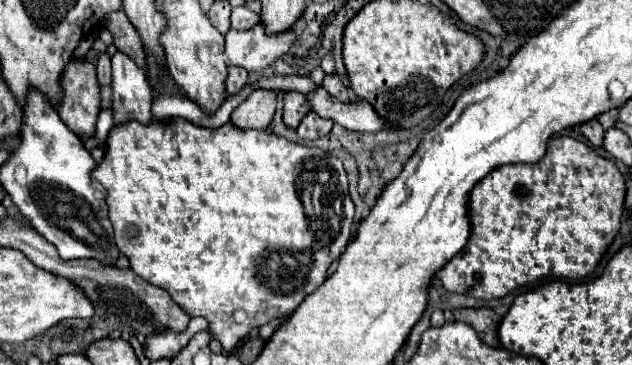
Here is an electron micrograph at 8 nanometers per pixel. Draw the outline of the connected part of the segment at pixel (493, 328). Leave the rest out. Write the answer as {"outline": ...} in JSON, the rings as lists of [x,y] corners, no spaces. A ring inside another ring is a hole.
{"outline":[[[461,308],[461,310],[453,310],[455,320],[465,322],[469,326],[475,328],[475,332],[479,334],[479,338],[491,346],[491,348],[499,348],[499,322],[501,318],[491,310],[491,308]]]}

